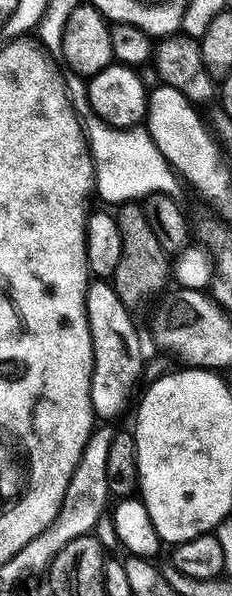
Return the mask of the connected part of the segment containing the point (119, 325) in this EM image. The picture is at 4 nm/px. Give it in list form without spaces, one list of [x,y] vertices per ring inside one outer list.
[[[95,279],[87,286],[87,322],[93,343],[93,375],[91,376],[91,402],[96,418],[111,421],[127,409],[136,396],[135,384],[143,373],[143,349],[139,346],[139,333],[135,330],[132,310],[117,295],[114,284],[107,279]]]

